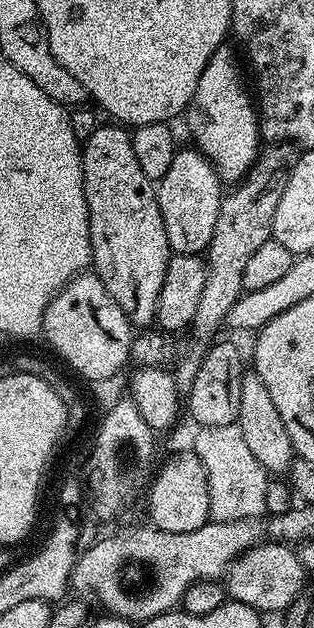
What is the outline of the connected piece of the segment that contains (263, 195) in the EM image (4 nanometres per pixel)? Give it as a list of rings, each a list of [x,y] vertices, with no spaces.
[[[266,154],[248,169],[245,178],[229,189],[232,190],[229,194],[227,191],[220,199],[214,236],[206,251],[206,285],[202,288],[202,297],[190,327],[193,342],[185,348],[184,355],[177,360],[172,370],[172,378],[181,392],[186,392],[192,386],[194,376],[198,376],[198,368],[204,359],[204,351],[213,341],[212,336],[219,330],[220,325],[225,325],[230,308],[234,308],[234,304],[240,299],[244,290],[242,272],[250,261],[250,256],[254,256],[254,251],[272,238],[274,212],[278,212],[278,200],[282,200],[284,185],[288,182],[289,167],[275,166],[275,156]]]

